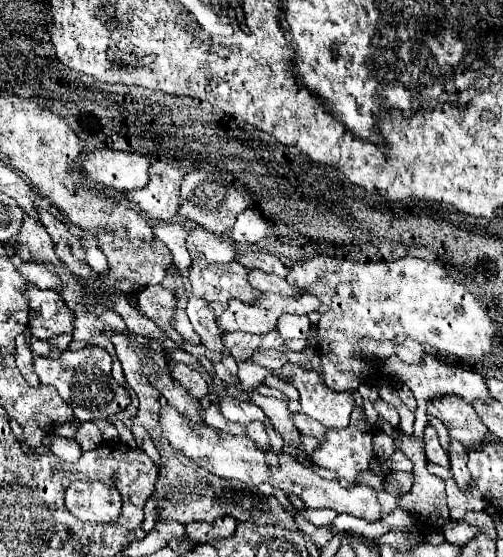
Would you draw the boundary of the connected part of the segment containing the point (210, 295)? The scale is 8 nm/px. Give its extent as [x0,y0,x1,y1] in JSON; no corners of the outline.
[189,260,259,316]

